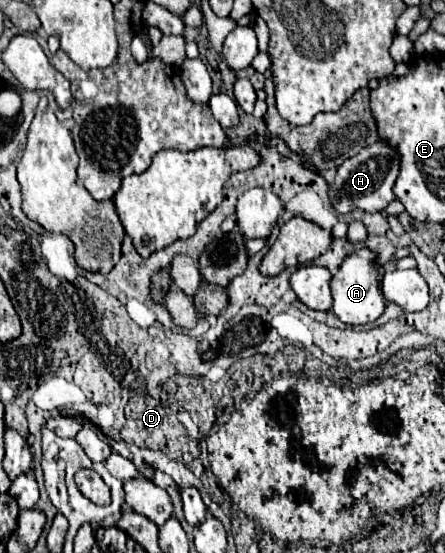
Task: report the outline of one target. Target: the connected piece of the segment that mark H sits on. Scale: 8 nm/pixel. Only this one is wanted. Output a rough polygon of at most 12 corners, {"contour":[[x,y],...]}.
{"contour":[[376,141],[330,185],[338,213],[384,211],[396,197],[398,151]]}

